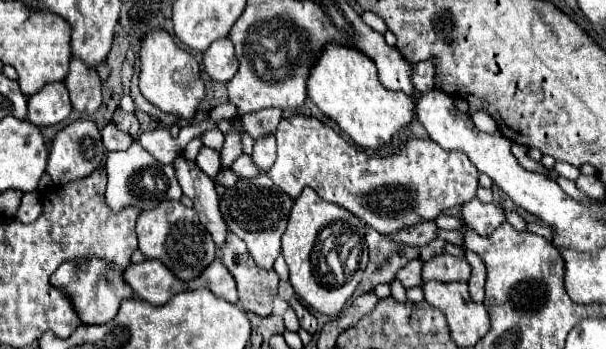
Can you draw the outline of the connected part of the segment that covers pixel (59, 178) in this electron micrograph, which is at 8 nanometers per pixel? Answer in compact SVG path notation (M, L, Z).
M75 120L55 136L51 152L49 152L47 174L51 176L53 184L57 184L57 186L63 186L63 184L73 182L77 178L85 178L103 162L103 152L105 152L105 146L101 142L101 132L95 126L95 122Z

